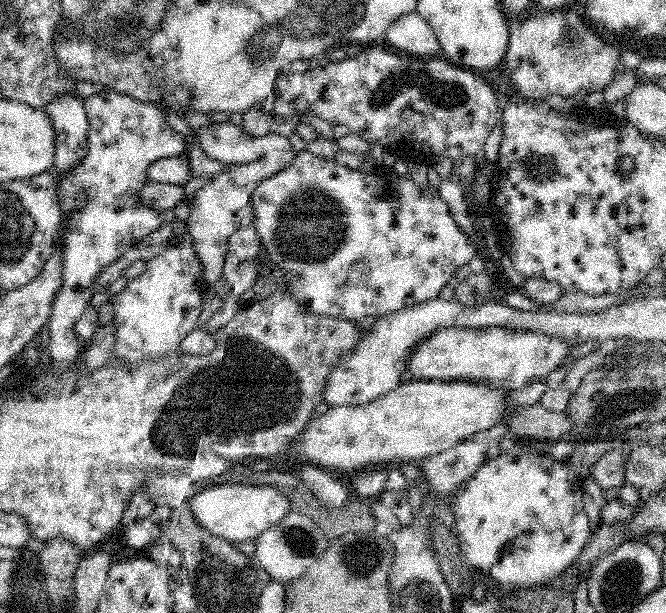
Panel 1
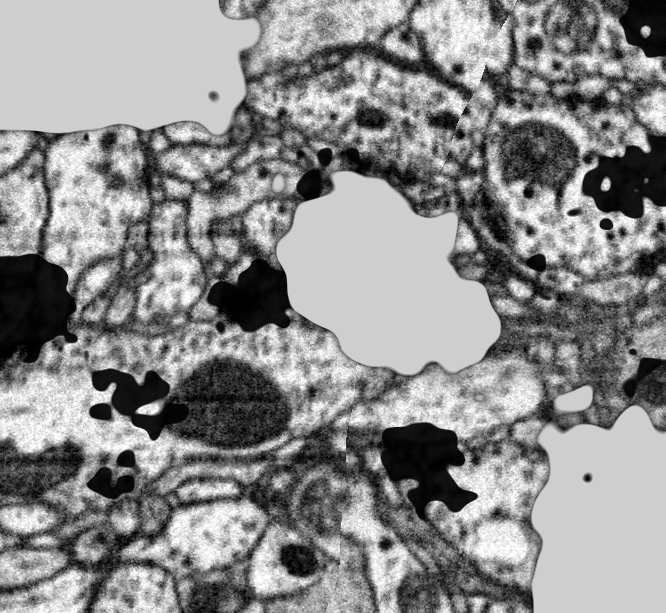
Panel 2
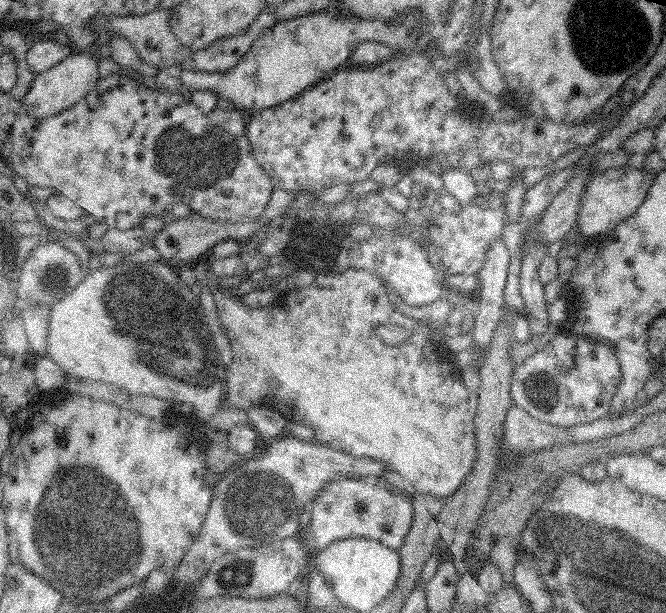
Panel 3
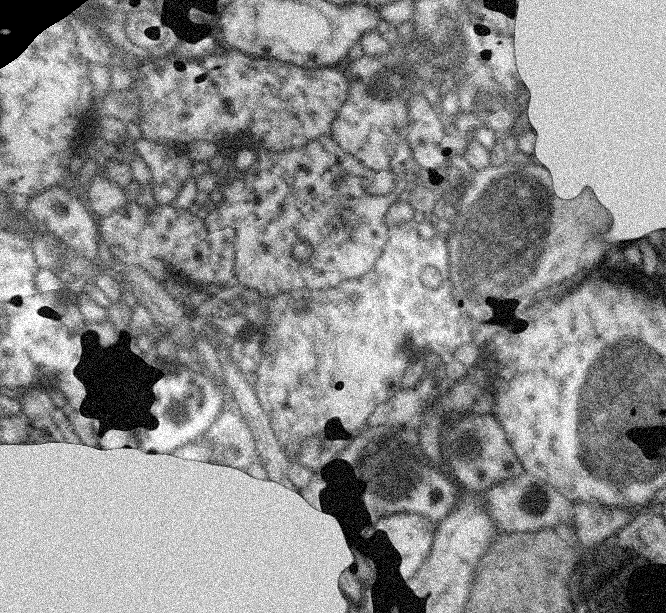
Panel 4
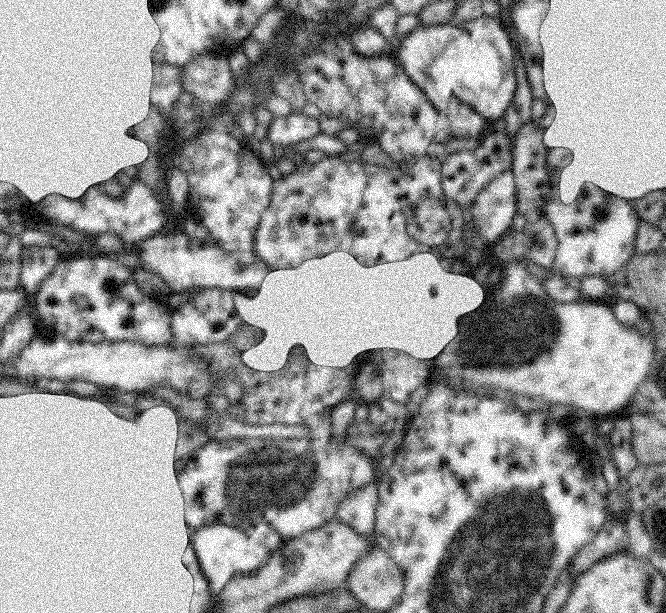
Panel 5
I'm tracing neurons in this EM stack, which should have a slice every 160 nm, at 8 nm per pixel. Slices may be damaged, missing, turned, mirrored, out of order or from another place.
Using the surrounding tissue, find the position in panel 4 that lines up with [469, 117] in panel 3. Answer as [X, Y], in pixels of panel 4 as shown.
[134, 144]

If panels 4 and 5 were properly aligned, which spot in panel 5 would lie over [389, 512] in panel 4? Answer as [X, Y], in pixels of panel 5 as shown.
[239, 532]

